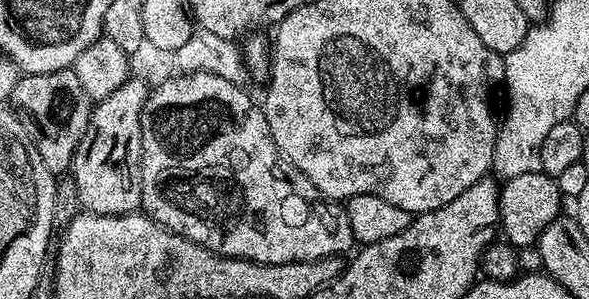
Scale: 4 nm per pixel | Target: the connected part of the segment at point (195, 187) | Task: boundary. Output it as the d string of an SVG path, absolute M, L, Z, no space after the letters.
M178 72L174 76L150 88L149 97L145 100L145 106L141 112L141 209L145 216L158 221L163 228L171 230L172 233L191 239L221 257L238 257L244 261L254 261L264 265L339 257L348 254L349 248L354 248L348 208L344 204L323 197L315 187L315 183L311 183L311 179L307 179L307 175L303 175L303 171L299 171L294 165L277 165L279 154L275 147L275 139L271 139L271 127L267 127L264 108L258 102L256 105L244 93L245 89L240 84L228 82L219 75L207 73Z

